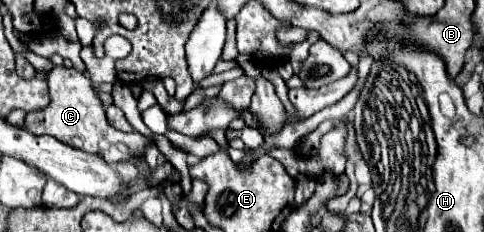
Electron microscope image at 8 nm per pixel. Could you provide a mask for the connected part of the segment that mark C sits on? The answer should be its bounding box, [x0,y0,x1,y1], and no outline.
[25,67,151,163]

